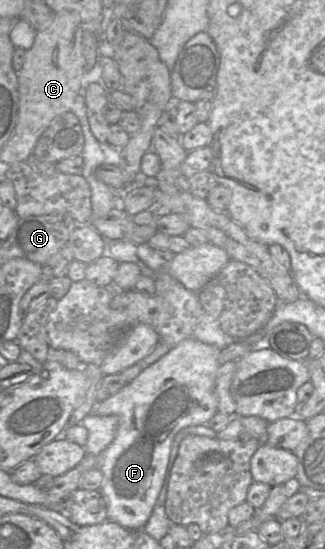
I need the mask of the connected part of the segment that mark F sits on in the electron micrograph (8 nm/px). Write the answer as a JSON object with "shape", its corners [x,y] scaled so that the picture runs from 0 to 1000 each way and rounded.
{"shape":[[[597,614],[569,617],[283,749],[363,761],[351,801],[305,829],[302,852],[317,863],[305,893],[326,914],[332,947],[391,964],[440,964],[458,947],[542,792],[566,780],[634,772],[671,750],[662,703],[680,638]]]}

